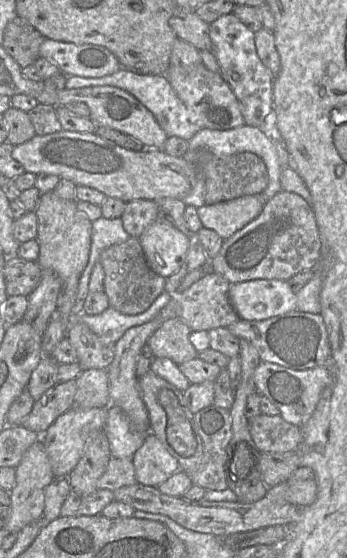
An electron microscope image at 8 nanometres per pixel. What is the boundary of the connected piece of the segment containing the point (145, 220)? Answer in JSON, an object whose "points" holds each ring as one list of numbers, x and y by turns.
{"points":[[145,199,130,201,121,219,124,230,131,237,139,238,149,225,159,219,157,202]]}

